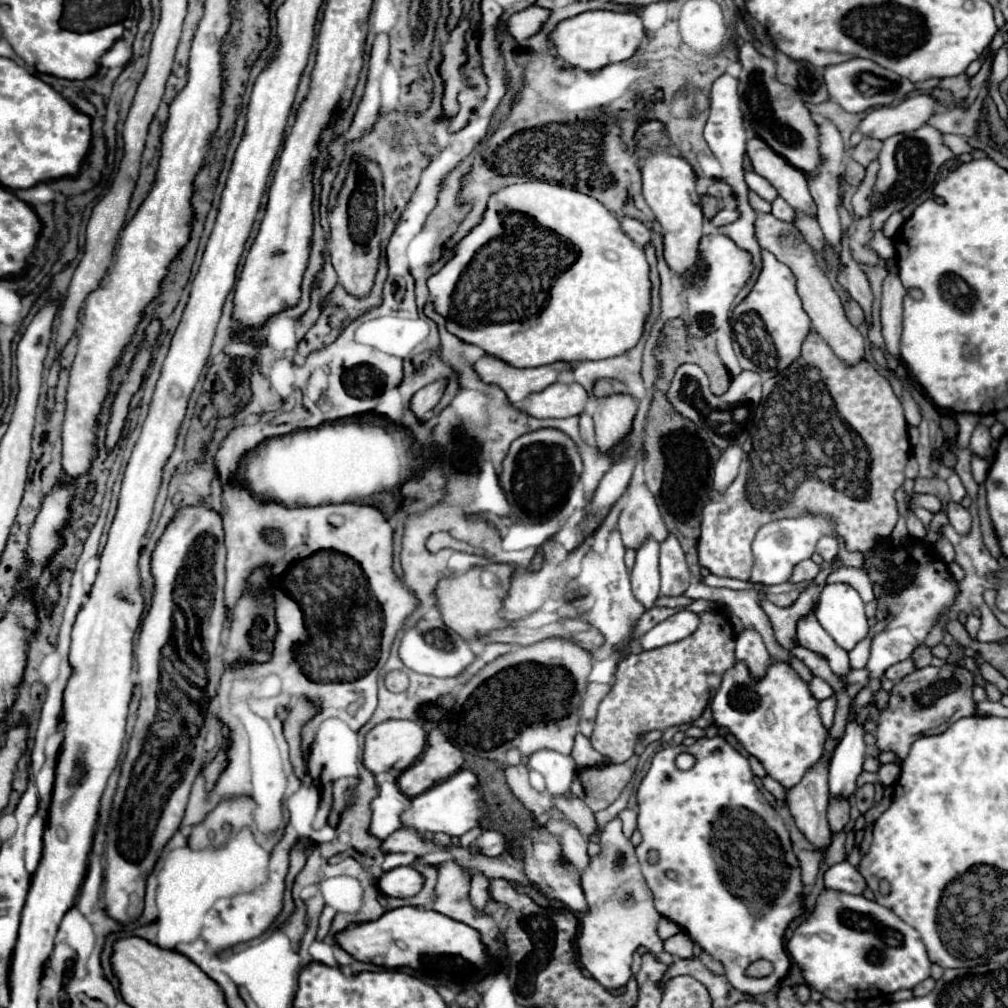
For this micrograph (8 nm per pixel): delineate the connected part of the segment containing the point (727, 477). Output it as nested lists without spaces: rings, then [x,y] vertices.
[[[735,442],[727,446],[727,450],[721,450],[721,458],[713,470],[713,482],[717,490],[725,490],[735,480],[741,458],[743,458],[743,450]]]

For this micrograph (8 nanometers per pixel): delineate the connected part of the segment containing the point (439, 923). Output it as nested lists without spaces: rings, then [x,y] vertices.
[[[395,908],[379,920],[353,924],[335,934],[335,942],[355,960],[371,962],[383,968],[413,968],[423,980],[451,986],[455,990],[479,982],[499,970],[499,964],[485,954],[479,932],[427,908]]]

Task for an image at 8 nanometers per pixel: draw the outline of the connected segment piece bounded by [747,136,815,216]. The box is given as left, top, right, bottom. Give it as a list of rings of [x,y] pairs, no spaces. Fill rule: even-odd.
[[[761,138],[747,140],[747,156],[751,160],[753,172],[763,176],[773,188],[777,188],[779,196],[795,210],[815,216],[815,202],[809,194],[805,174],[791,166],[783,156],[775,154]]]

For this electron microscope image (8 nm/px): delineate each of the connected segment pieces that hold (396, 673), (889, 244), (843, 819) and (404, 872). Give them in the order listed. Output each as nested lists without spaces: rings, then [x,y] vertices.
[[[393,670],[385,676],[385,688],[389,692],[403,692],[407,688],[407,684],[409,684],[409,678],[401,670]]]
[[[875,234],[875,244],[873,248],[877,250],[877,254],[881,258],[895,258],[895,248],[893,248],[893,240],[891,238],[885,238],[883,234]]]
[[[831,798],[827,818],[829,818],[829,826],[833,832],[843,830],[845,824],[849,822],[849,802],[835,802],[835,798]]]
[[[401,866],[401,868],[393,868],[393,870],[385,872],[379,878],[377,886],[385,896],[409,898],[421,890],[423,876],[419,872],[415,872],[411,866]]]

